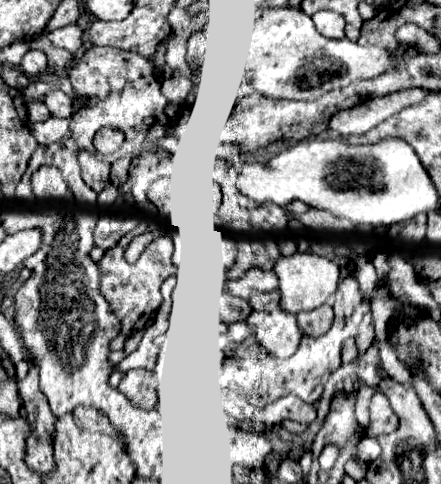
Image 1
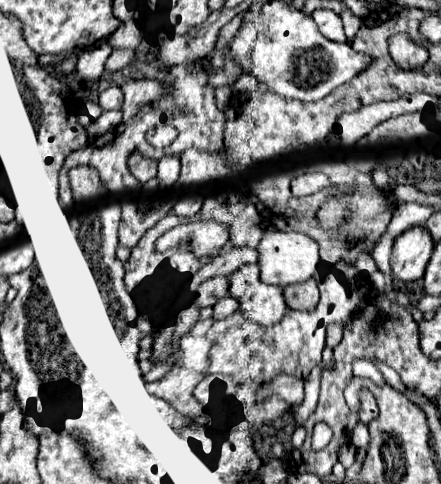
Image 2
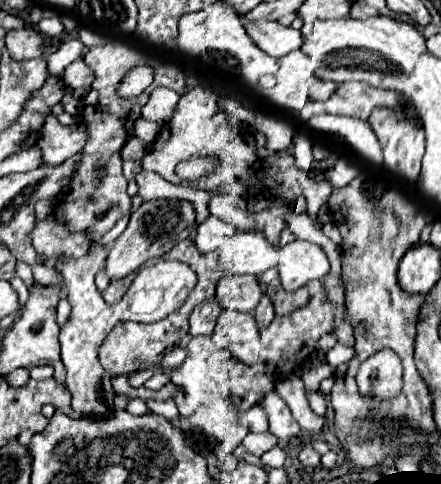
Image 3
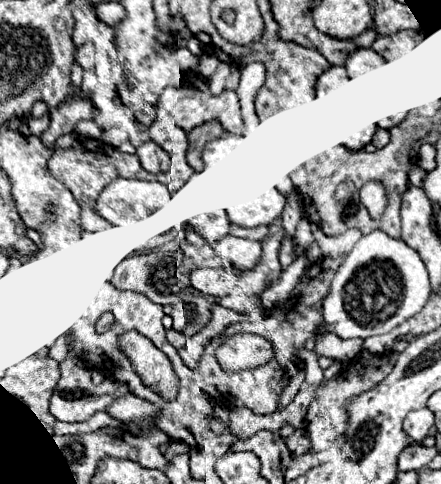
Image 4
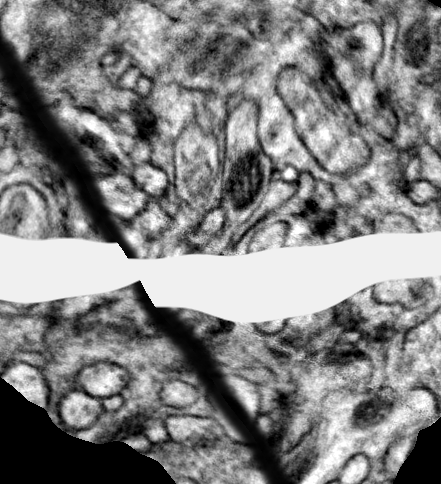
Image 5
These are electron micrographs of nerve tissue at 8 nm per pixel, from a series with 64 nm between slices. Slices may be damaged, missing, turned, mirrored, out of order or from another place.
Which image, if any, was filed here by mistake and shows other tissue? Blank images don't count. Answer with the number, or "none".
none

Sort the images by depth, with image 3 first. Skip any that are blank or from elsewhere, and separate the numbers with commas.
3, 4, 5, 1, 2

